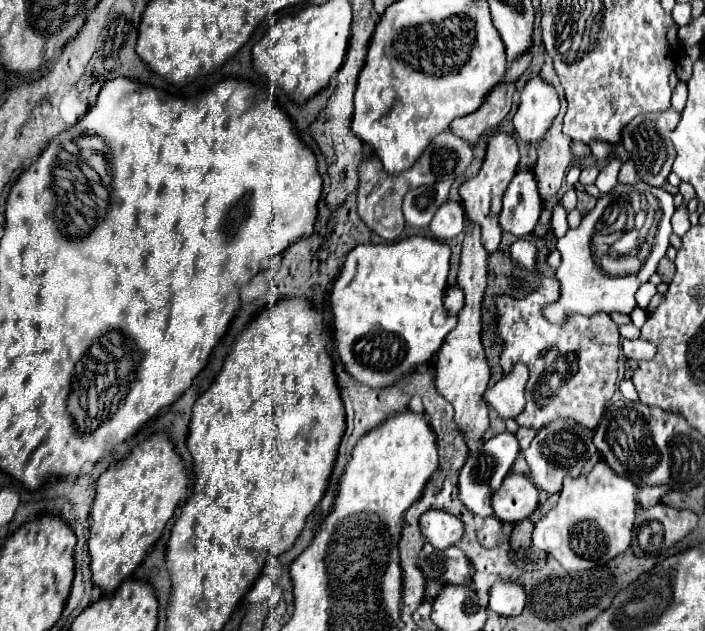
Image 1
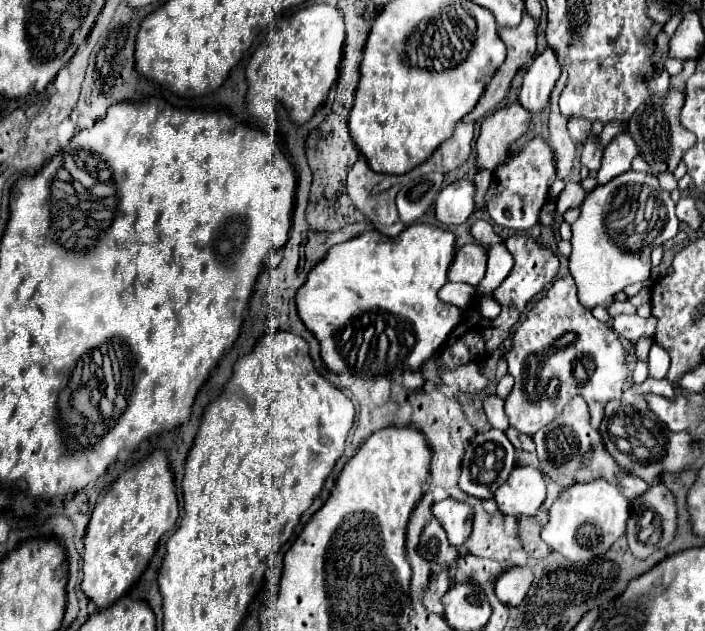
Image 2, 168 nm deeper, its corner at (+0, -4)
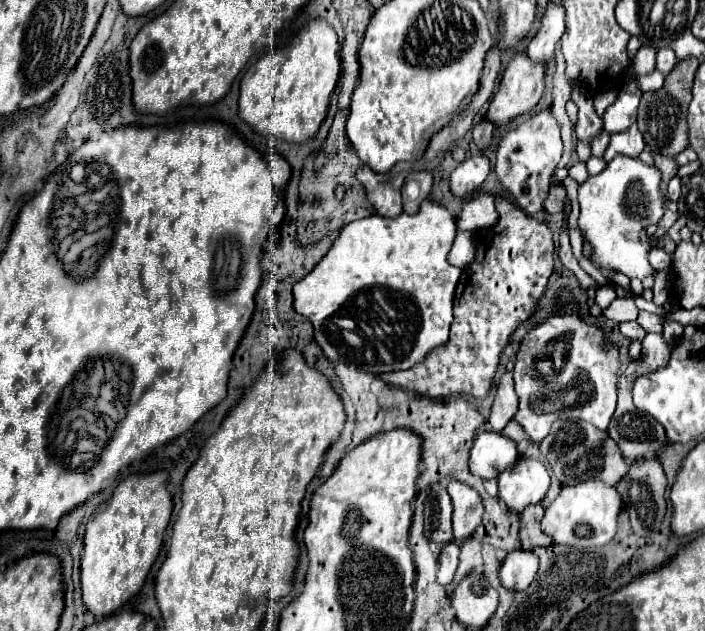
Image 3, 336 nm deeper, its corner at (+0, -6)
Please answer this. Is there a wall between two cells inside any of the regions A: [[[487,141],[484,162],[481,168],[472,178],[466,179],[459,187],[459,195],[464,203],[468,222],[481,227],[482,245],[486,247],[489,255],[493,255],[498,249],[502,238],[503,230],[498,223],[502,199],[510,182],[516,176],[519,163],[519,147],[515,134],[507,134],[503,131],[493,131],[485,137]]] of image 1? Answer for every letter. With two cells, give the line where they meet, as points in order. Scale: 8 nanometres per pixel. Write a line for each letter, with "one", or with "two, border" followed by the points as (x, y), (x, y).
A: one

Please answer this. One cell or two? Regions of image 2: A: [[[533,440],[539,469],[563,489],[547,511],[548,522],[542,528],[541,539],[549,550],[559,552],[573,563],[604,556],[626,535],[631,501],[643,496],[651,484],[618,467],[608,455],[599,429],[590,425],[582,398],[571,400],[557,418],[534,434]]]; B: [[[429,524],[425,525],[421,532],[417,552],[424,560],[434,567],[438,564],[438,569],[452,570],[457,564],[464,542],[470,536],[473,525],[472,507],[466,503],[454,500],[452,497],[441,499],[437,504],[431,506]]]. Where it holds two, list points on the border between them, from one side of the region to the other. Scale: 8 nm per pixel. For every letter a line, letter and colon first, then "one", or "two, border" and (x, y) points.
A: two, border (563, 489), (596, 477), (610, 480), (616, 478), (619, 490), (630, 501)
B: two, border (432, 515), (445, 533), (446, 539), (460, 549)

